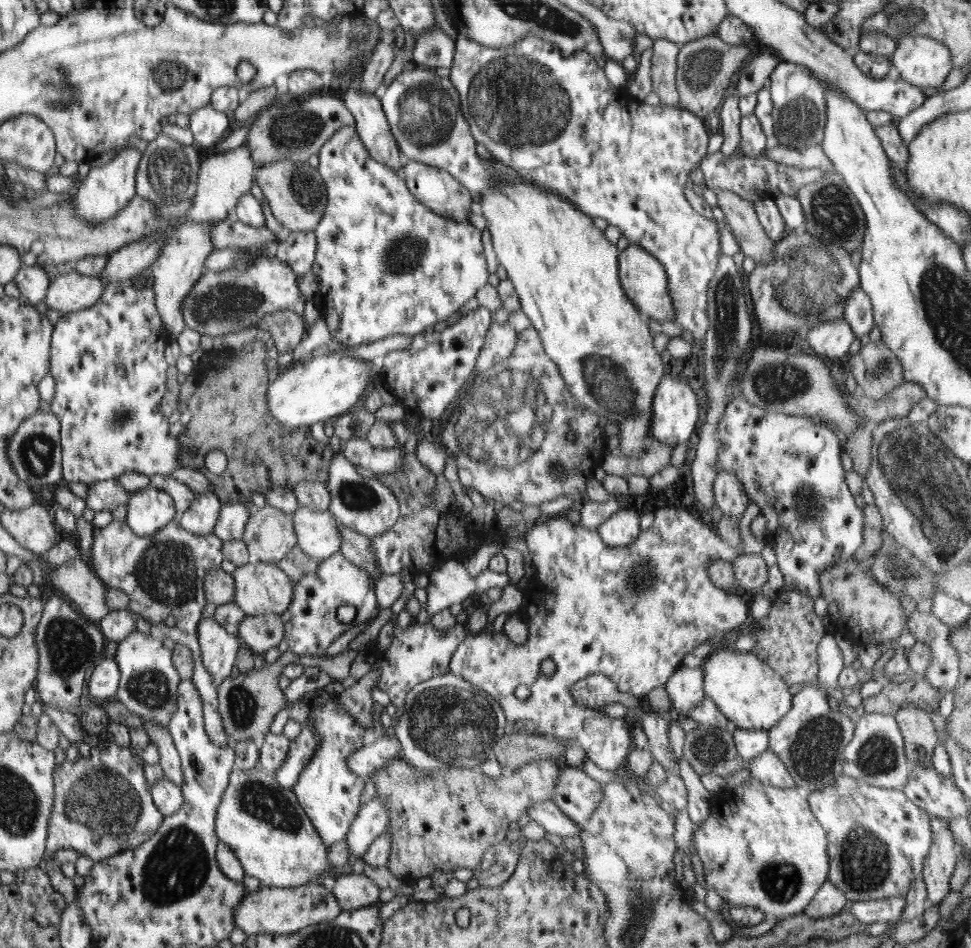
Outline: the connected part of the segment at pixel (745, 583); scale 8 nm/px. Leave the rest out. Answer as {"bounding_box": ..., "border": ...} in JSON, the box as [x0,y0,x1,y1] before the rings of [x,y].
{"bounding_box":[733,554,768,592],"border":[[[743,554],[733,562],[733,569],[741,592],[759,592],[768,582],[768,565],[761,554]]]}

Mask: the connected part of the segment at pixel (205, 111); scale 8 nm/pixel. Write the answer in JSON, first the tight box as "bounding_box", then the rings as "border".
{"bounding_box":[189,104,228,148],"border":[[[211,104],[189,114],[189,129],[193,140],[202,148],[218,145],[226,136],[228,118],[225,112],[216,110]]]}

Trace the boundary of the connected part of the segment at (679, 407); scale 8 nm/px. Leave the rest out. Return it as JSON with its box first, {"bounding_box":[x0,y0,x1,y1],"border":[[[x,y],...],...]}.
{"bounding_box":[649,373,699,448],"border":[[[666,373],[659,382],[652,400],[652,421],[650,421],[651,430],[649,430],[651,440],[666,443],[672,448],[677,444],[686,443],[692,436],[692,432],[696,430],[699,416],[698,398],[689,382],[682,378],[672,378],[670,374]]]}

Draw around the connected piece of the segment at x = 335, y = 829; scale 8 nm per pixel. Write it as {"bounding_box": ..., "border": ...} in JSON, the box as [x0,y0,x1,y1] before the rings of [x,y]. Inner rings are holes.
{"bounding_box":[292,692,366,846],"border":[[[320,692],[307,699],[310,703],[309,717],[302,726],[313,728],[315,736],[321,741],[292,792],[309,822],[312,822],[314,830],[330,846],[333,842],[346,839],[350,825],[361,810],[360,796],[366,781],[346,766],[346,759],[363,746],[365,728],[342,705],[334,701],[324,701],[324,704],[318,705],[315,699],[322,694],[324,693]]]}

